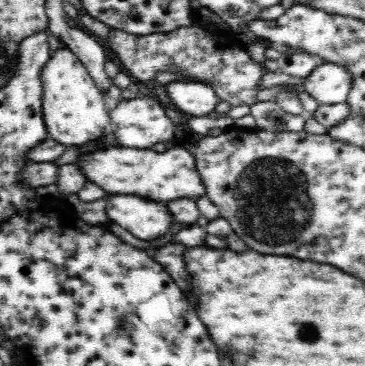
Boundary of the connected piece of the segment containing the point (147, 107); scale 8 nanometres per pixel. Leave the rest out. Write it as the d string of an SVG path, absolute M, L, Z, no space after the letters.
M129 99L119 103L113 111L109 111L111 123L109 123L109 131L117 137L119 147L127 147L127 149L135 149L135 151L143 151L143 149L153 149L155 145L173 145L175 143L175 131L177 125L171 123L171 119L165 117L163 107L155 101L155 99Z

